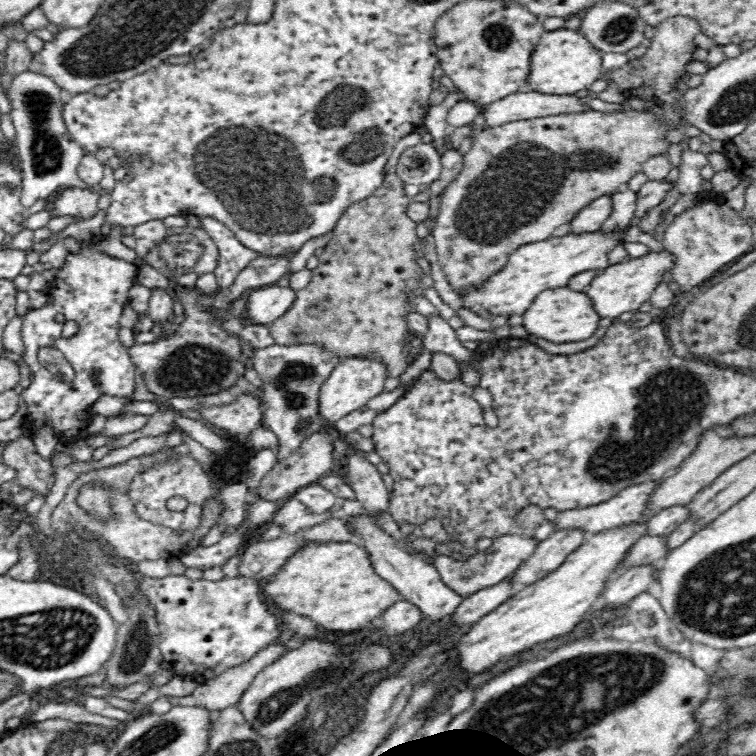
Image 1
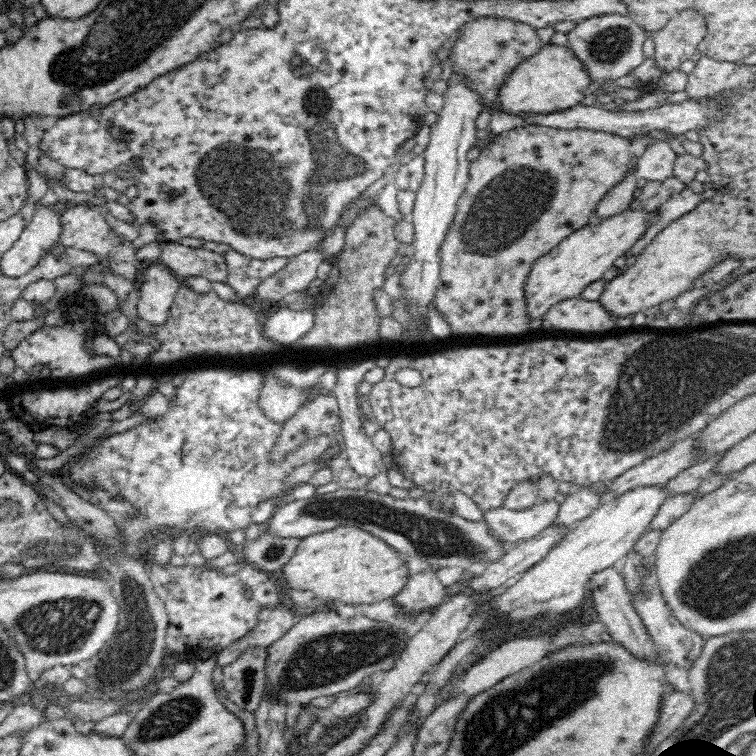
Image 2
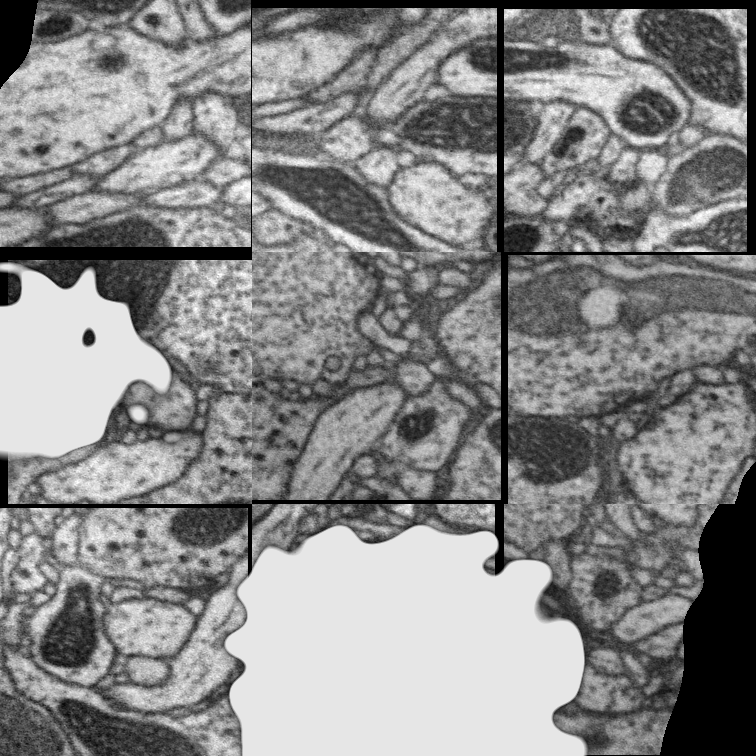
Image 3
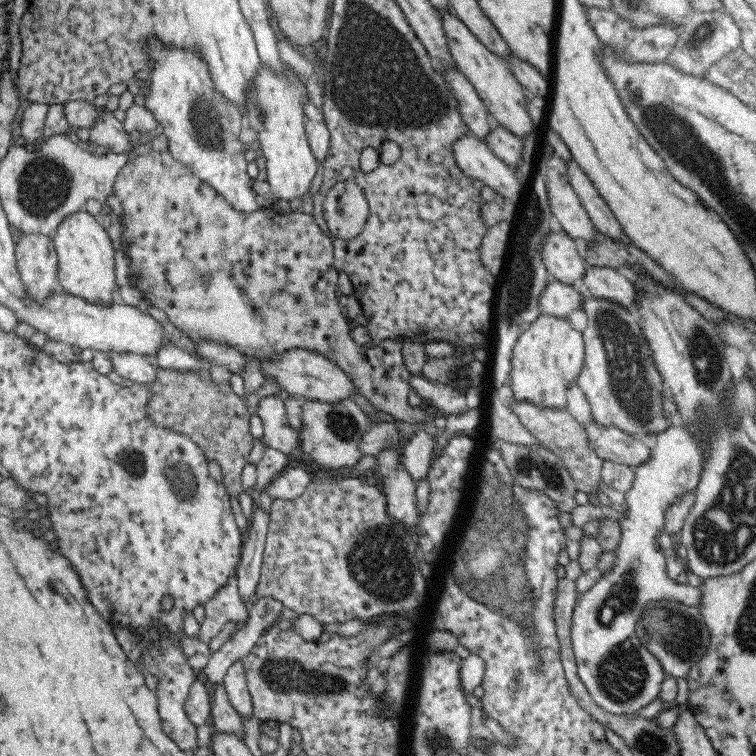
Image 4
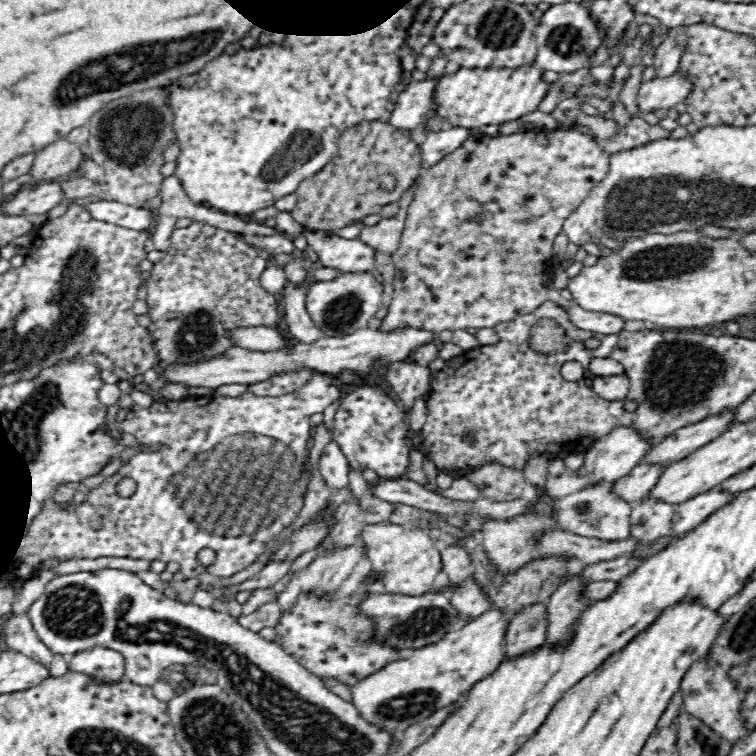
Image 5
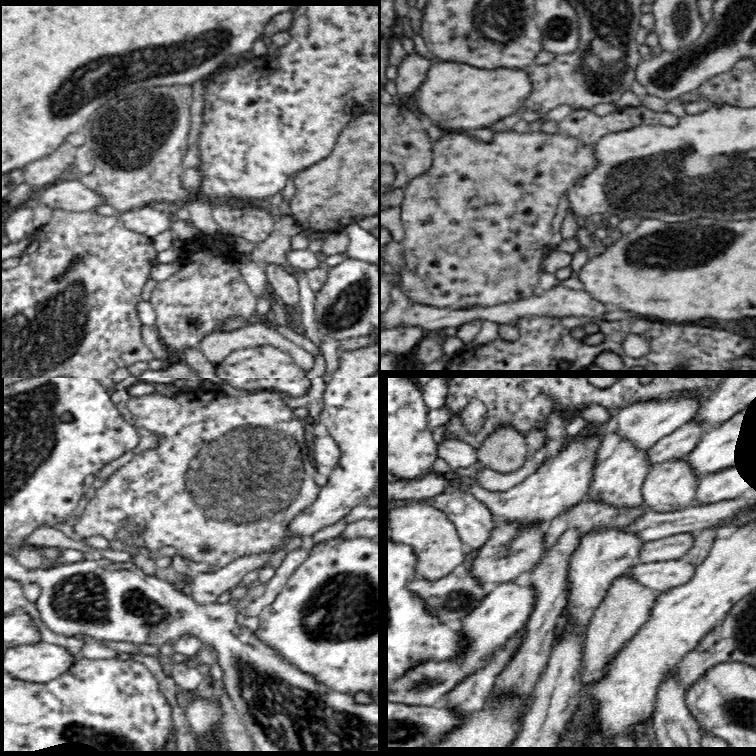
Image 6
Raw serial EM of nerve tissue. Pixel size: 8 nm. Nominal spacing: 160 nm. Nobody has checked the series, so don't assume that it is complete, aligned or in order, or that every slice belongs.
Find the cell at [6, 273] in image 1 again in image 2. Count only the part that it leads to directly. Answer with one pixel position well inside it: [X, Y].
[43, 232]

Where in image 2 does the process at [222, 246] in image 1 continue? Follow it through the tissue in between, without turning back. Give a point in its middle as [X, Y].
[243, 275]

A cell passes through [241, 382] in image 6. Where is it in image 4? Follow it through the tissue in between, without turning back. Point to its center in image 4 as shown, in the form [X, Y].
[416, 453]

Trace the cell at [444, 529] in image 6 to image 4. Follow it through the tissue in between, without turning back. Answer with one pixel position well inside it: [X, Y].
[549, 355]

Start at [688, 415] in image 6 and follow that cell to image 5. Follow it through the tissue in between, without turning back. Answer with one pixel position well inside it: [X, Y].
[614, 456]

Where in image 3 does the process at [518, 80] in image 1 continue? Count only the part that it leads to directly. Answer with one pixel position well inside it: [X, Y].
[145, 671]

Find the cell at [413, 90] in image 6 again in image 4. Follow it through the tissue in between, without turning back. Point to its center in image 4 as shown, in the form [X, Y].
[138, 367]

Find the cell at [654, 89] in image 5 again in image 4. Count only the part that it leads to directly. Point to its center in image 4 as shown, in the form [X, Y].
[109, 132]

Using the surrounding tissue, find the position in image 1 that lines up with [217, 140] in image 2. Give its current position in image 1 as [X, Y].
[216, 129]

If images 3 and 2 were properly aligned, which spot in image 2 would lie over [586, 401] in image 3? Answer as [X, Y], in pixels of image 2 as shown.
[173, 390]

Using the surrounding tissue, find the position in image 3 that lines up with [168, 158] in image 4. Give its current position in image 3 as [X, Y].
[94, 515]

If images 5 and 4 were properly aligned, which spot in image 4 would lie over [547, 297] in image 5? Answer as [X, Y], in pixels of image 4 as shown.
[298, 215]

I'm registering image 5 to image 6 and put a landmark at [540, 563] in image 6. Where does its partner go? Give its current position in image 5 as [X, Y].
[531, 573]

